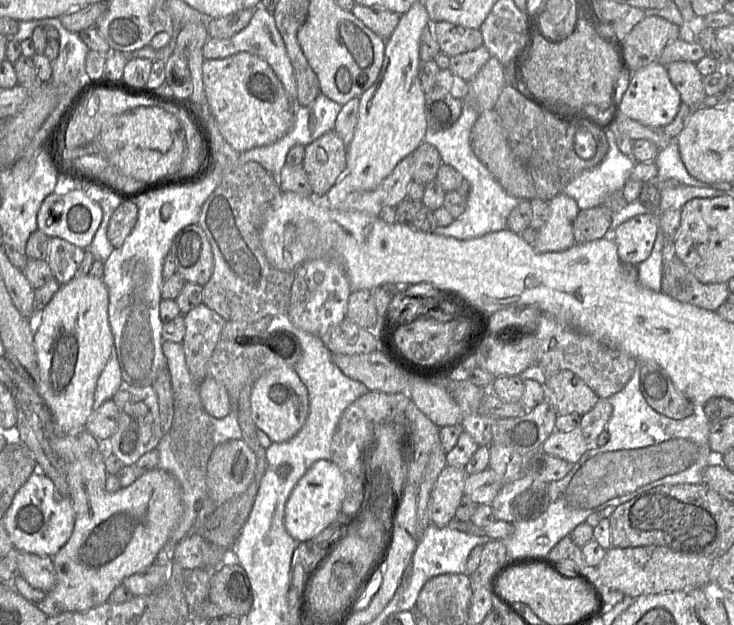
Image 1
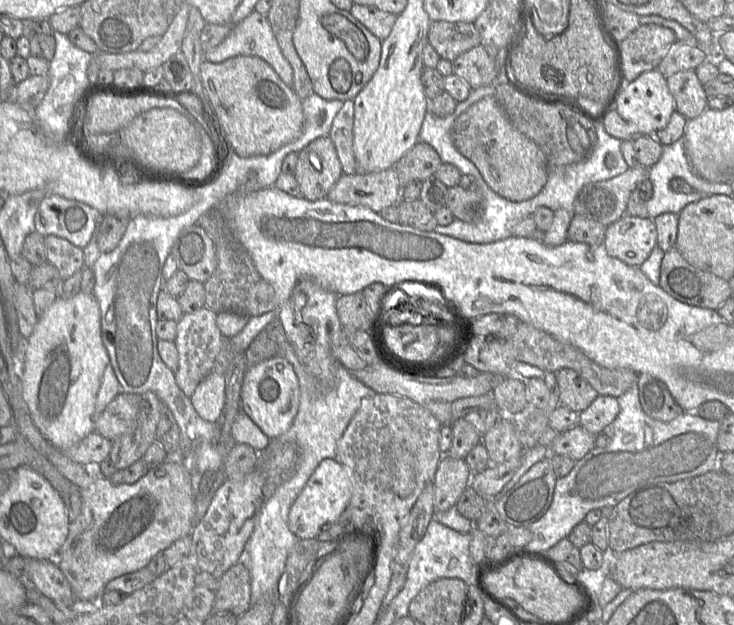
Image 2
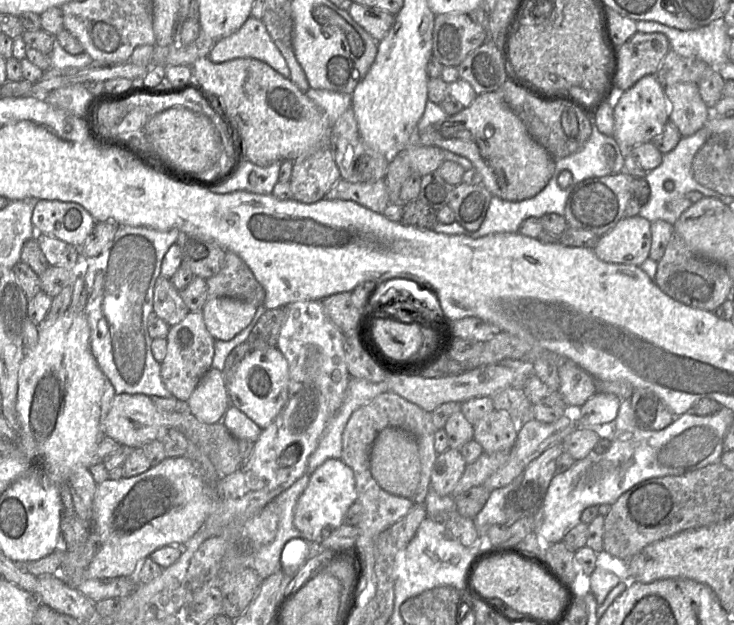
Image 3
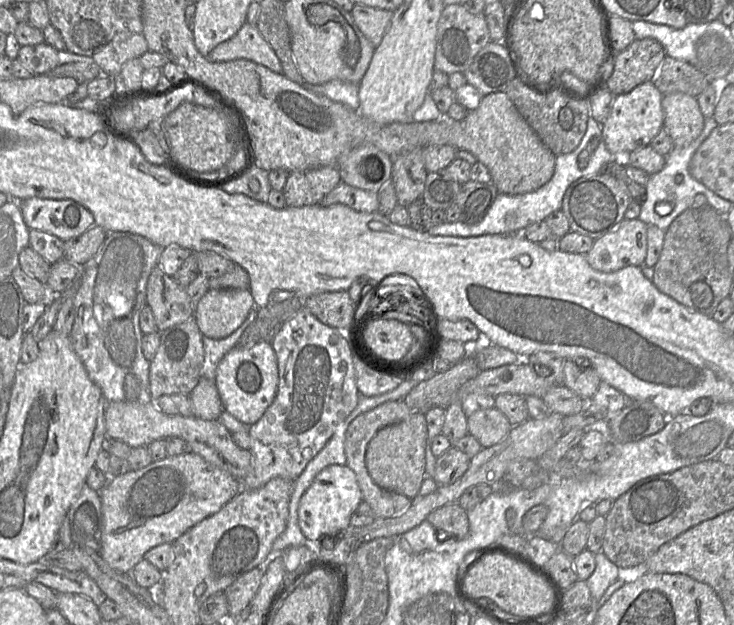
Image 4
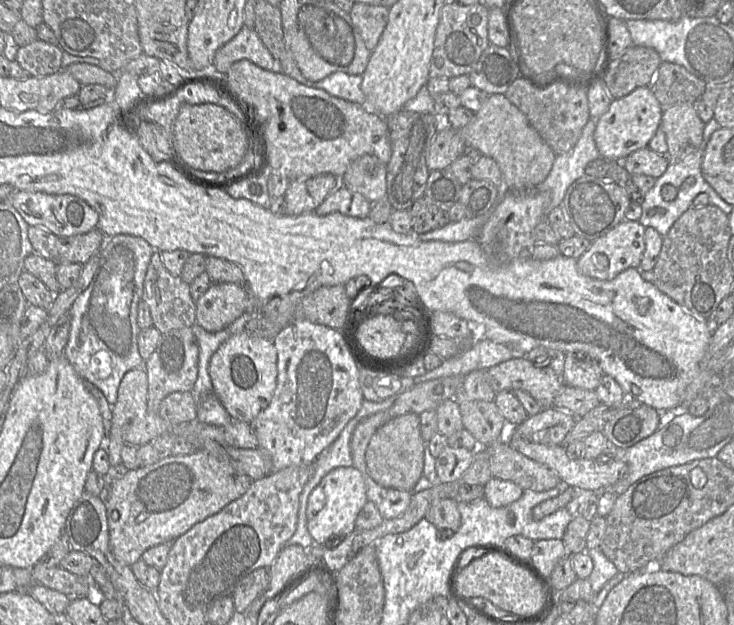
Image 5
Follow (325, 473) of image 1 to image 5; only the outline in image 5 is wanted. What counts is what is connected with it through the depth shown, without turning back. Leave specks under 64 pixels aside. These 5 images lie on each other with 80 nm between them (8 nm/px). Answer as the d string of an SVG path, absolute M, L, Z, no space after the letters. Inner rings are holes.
M338 467L322 478L313 489L307 503L307 528L314 544L325 545L352 533L355 521L364 505L368 502L365 481L362 474L351 467Z

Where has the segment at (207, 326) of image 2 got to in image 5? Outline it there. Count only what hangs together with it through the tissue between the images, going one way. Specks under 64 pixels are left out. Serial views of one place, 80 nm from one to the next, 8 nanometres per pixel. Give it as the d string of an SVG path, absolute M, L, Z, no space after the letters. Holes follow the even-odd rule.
M192 328L169 331L163 335L156 349L145 361L148 379L147 412L157 414L161 401L174 392L191 392L198 376L199 346Z

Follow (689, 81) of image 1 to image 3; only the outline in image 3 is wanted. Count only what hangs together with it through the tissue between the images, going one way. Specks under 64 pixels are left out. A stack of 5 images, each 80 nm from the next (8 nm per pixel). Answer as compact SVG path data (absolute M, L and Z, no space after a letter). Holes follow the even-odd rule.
M677 83L664 89L670 107L669 121L677 127L681 136L691 136L701 130L712 110L702 100L698 84Z

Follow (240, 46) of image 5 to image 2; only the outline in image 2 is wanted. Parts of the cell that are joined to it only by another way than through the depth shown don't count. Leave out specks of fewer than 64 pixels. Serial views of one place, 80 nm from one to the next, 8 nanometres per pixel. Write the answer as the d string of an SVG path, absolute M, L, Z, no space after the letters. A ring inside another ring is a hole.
M253 10L243 21L235 25L230 34L217 46L204 53L204 59L212 63L220 63L235 56L257 56L267 62L288 86L293 84L293 69L283 56L273 34L267 16Z

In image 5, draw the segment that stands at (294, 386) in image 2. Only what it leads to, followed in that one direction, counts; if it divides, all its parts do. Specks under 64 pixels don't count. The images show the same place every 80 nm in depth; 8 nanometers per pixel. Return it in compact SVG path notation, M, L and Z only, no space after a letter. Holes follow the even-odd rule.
M245 331L229 337L212 355L209 375L215 395L235 421L251 423L271 402L277 384L277 350L272 340L251 336Z

